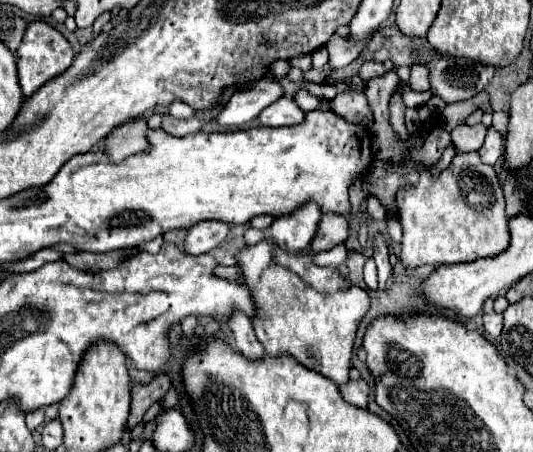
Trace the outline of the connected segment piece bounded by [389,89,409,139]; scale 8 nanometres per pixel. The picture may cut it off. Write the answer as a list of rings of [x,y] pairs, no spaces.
[[[395,89],[393,95],[391,95],[391,101],[389,101],[390,124],[395,133],[405,139],[409,133],[407,133],[405,123],[403,123],[403,121],[405,121],[405,119],[403,119],[403,113],[405,113],[403,107],[405,107],[405,105],[403,105],[403,99],[401,99],[401,95],[399,95],[397,89]]]

